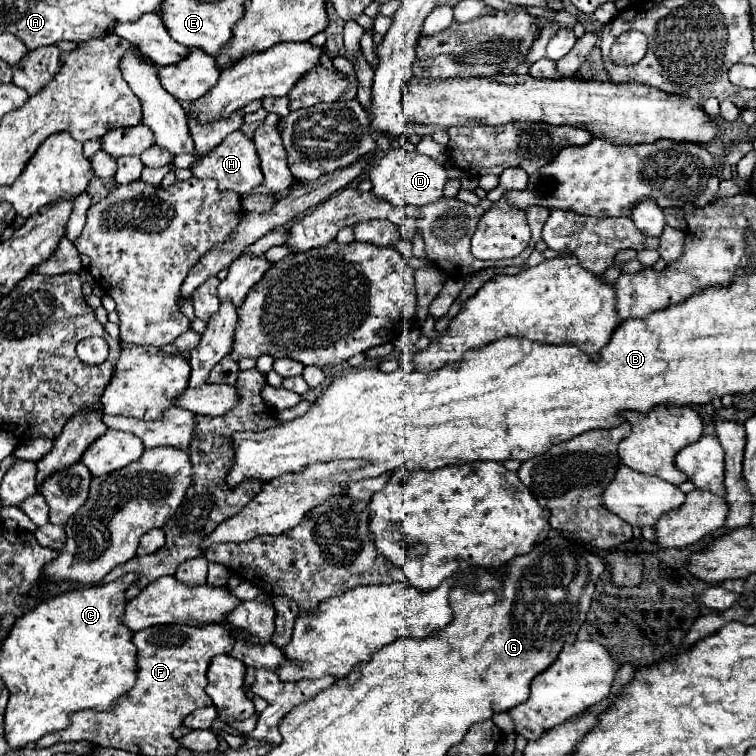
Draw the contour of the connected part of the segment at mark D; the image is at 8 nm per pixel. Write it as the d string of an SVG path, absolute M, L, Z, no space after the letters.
M392 148L378 158L370 168L372 192L396 206L426 206L442 198L442 188L448 182L448 170L430 156L418 152L406 152L404 148Z

